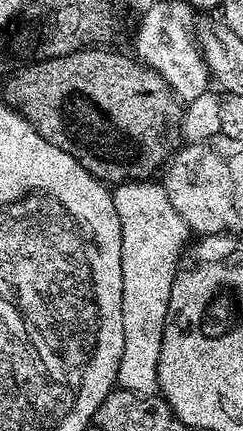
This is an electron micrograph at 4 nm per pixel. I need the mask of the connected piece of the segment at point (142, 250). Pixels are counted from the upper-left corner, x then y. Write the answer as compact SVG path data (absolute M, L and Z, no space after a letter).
M127 180L113 189L116 214L120 214L120 270L124 278L122 309L124 310L124 354L120 354L117 387L132 390L132 394L152 396L158 392L158 367L164 338L164 322L168 314L168 298L172 294L172 282L176 278L182 253L188 247L188 229L184 218L176 214L176 206L168 198L161 183L150 180Z

